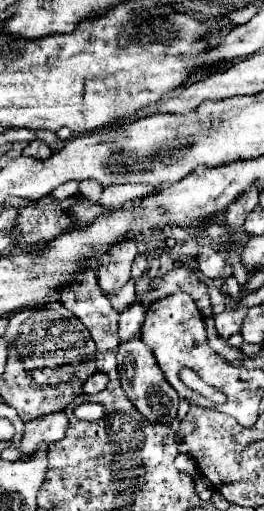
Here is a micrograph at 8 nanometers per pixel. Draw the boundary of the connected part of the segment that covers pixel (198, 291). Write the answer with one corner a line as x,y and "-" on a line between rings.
180,267
180,269
174,269
162,277
154,277
154,291
142,295
142,297
136,297
136,301
140,303
150,303
150,301
156,301
156,299
164,299
172,293
188,293
192,295
192,299
196,301
196,305
200,307
200,311
204,311
204,317
210,315
210,297
208,297
208,291
206,291
206,283
204,279
200,279
196,275
194,269
186,269
186,267

